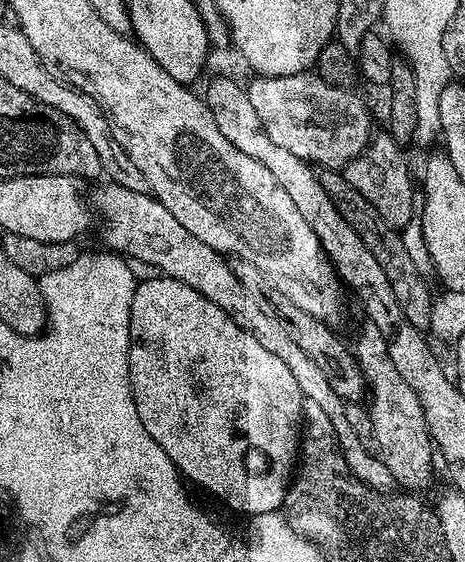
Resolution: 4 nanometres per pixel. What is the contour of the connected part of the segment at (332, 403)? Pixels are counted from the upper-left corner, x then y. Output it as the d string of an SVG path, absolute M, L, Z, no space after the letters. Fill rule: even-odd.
M110 181L103 183L102 187L94 189L93 195L91 191L91 203L96 214L98 211L105 218L105 228L101 231L105 238L104 246L122 257L133 261L138 259L139 262L154 267L157 270L154 272L162 276L183 281L183 285L191 285L191 289L203 293L207 301L215 301L215 305L219 305L219 309L223 309L247 333L251 333L255 341L259 341L259 345L264 345L270 353L275 353L275 357L279 357L287 365L287 369L291 369L301 394L306 399L315 401L315 405L321 406L327 413L331 425L335 425L337 444L341 446L341 452L353 476L379 492L388 492L394 486L391 469L387 469L380 457L361 444L361 439L353 428L353 419L345 408L348 407L346 400L335 393L335 389L331 389L331 381L323 377L323 369L319 369L319 365L315 365L315 361L307 357L307 353L297 342L291 341L291 333L287 333L285 326L245 288L245 284L234 273L230 260L222 252L211 249L211 245L203 245L203 241L195 237L195 233L187 233L187 229L183 229L183 225L179 225L179 221L175 221L175 217L171 217L171 213L167 213L167 209L152 194L132 192L131 189Z

